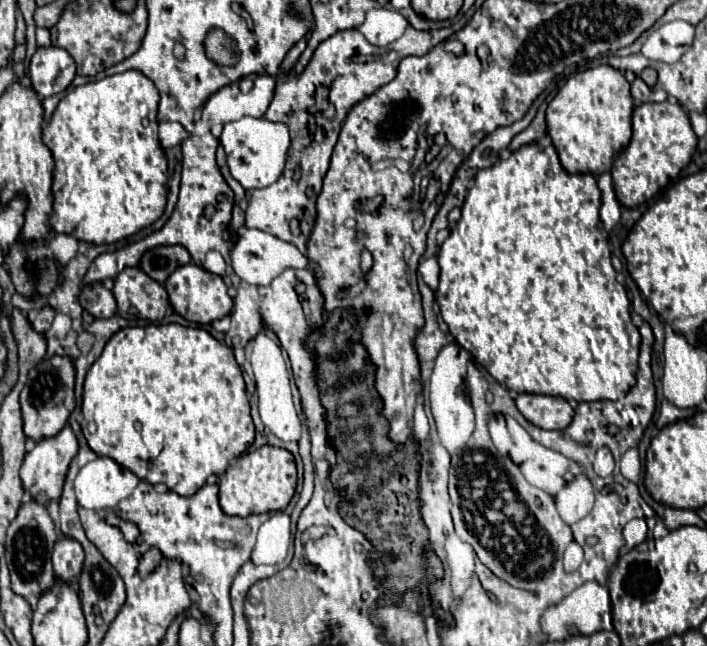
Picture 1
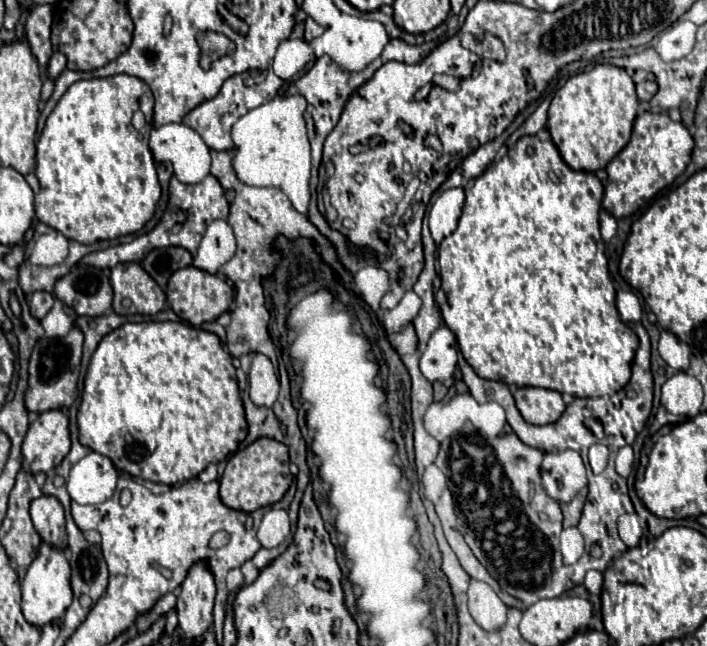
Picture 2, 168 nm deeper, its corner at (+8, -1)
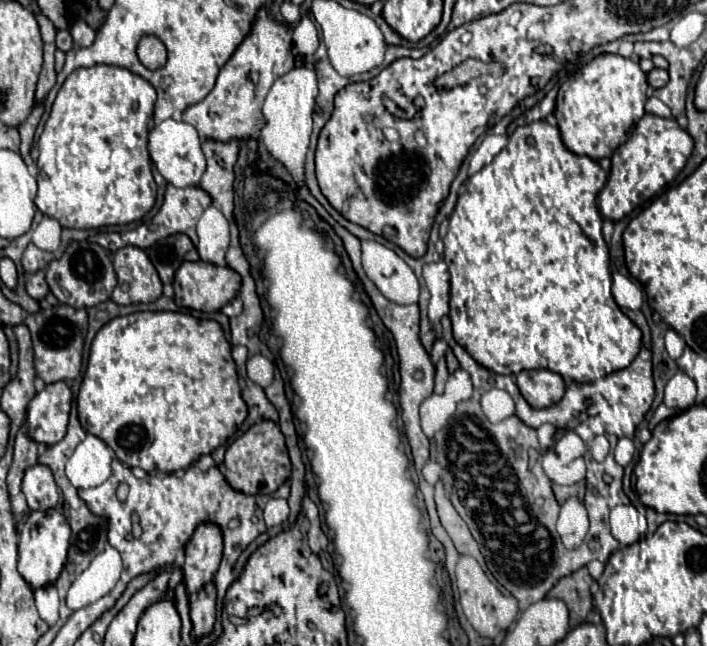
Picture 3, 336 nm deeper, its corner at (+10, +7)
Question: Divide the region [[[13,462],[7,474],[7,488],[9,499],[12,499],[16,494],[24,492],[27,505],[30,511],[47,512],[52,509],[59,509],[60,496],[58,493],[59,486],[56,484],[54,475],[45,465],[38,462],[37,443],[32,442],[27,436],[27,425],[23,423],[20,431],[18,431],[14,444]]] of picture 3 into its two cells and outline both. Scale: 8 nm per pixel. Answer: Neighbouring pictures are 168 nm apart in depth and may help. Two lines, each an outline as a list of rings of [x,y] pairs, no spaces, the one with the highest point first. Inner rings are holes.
[[[23,423],[18,431],[14,444],[13,462],[7,474],[7,488],[9,499],[16,494],[20,494],[22,489],[22,479],[28,468],[33,468],[38,464],[37,443],[32,442],[27,436],[27,425]]]
[[[38,463],[24,473],[21,491],[26,496],[30,511],[47,512],[59,509],[61,504],[58,488],[50,468],[43,464]]]

